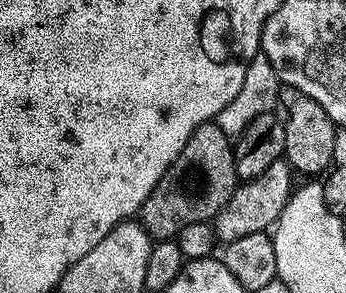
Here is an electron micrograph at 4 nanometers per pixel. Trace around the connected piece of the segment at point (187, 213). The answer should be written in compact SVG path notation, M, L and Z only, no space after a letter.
M215 122L200 124L191 138L187 138L187 146L179 150L179 158L171 162L167 174L159 178L155 190L143 202L139 222L154 241L172 240L183 226L191 226L191 222L212 221L238 183L231 137L223 134Z

